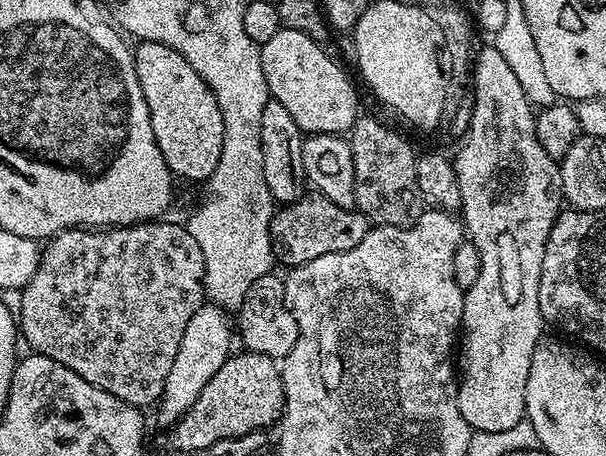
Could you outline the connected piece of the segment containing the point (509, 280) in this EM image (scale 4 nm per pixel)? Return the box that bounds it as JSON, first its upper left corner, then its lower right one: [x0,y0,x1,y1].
[453,46,561,432]

